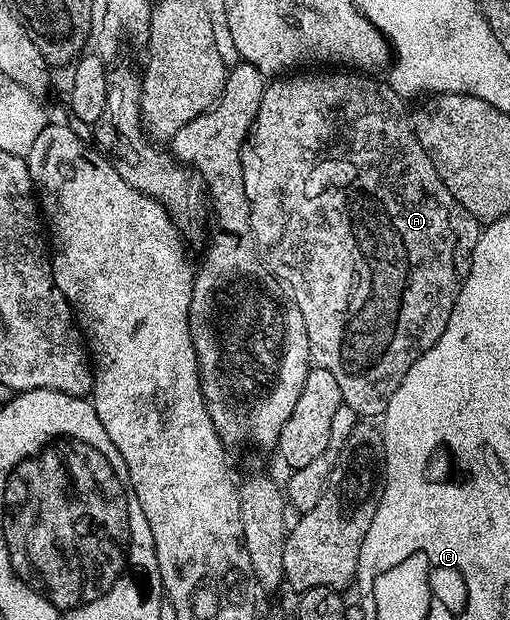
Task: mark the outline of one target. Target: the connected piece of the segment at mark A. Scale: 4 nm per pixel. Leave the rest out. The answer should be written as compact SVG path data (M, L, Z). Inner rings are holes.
M323 71L320 73L323 73L320 77L283 75L268 84L267 90L263 93L263 98L261 99L261 107L257 111L253 128L249 134L249 148L243 153L243 186L247 192L247 201L251 205L249 223L251 224L251 233L255 237L255 248L259 250L259 255L266 272L270 274L280 286L285 287L290 300L295 302L295 306L298 307L301 311L301 315L305 319L305 335L309 335L311 361L314 362L315 365L325 367L325 371L333 371L333 379L337 379L337 387L341 387L344 405L353 407L353 411L360 418L375 419L382 415L389 407L389 399L393 399L393 391L397 391L397 387L401 387L401 379L405 379L405 371L409 371L409 367L413 367L413 363L417 363L417 359L421 359L421 355L425 351L429 351L429 347L433 347L433 343L437 343L437 339L441 339L441 331L445 331L445 323L449 323L449 315L453 311L453 303L457 299L461 284L461 277L454 269L454 241L453 233L449 227L449 211L451 210L453 202L449 187L445 187L445 183L441 183L441 175L437 175L437 167L433 167L429 155L425 155L421 143L415 138L413 121L409 116L409 109L407 113L406 107L403 106L406 105L404 98L400 97L397 91L393 91L390 85L386 83L380 83L380 85L378 85L378 83L375 82L376 78L374 76L364 75L358 71Z

